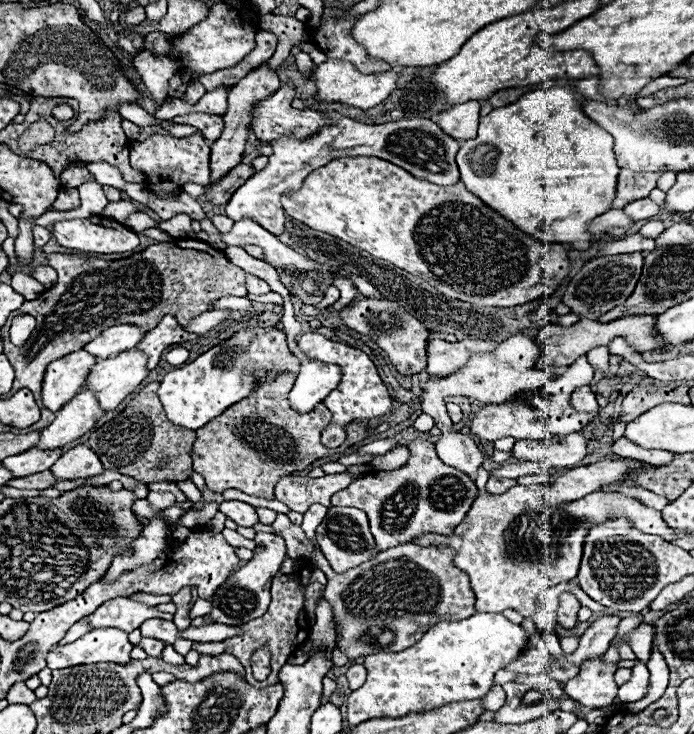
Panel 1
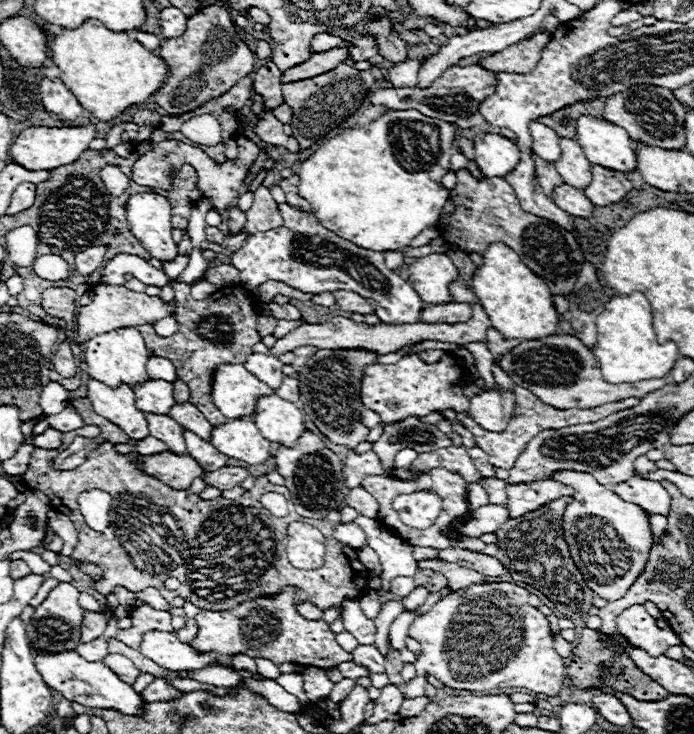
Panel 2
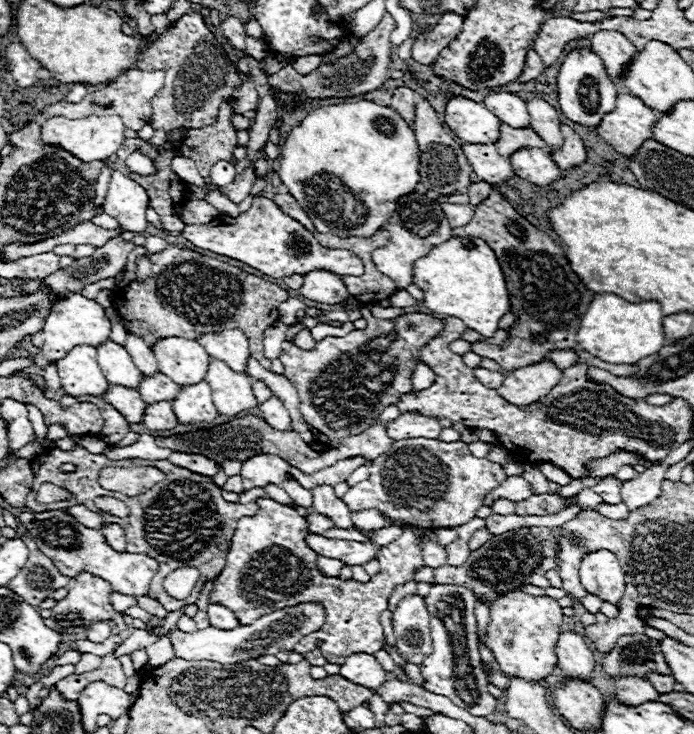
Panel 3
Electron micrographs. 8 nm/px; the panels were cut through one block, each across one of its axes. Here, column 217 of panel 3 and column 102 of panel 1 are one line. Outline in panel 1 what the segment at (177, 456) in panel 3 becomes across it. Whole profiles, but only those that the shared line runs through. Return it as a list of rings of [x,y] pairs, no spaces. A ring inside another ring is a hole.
[[[74,446],[62,454],[62,458],[52,466],[52,474],[58,480],[76,480],[76,478],[90,478],[104,472],[100,458],[86,446]]]

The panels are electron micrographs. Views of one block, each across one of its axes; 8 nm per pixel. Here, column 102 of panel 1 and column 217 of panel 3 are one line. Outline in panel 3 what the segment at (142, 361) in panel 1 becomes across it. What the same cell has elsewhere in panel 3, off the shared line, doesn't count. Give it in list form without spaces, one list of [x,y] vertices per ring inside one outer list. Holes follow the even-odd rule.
[[[212,360],[208,364],[206,382],[212,388],[212,398],[220,414],[234,416],[242,410],[258,406],[252,394],[250,378],[242,372],[234,372],[222,360]]]

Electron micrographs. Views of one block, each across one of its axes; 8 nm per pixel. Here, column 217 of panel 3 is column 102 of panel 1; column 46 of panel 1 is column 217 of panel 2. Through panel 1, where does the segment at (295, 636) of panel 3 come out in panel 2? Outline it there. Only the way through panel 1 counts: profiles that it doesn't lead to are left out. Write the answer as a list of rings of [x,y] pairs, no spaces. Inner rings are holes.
[[[150,630],[142,636],[140,652],[154,660],[158,666],[166,670],[202,670],[212,666],[218,656],[216,654],[202,654],[194,650],[190,644],[180,642],[172,632]]]

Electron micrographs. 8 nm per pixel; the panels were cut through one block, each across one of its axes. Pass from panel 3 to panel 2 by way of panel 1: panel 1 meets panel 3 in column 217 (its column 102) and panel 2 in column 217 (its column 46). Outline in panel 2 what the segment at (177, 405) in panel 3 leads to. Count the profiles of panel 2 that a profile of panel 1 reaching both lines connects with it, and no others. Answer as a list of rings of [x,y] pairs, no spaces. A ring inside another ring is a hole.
[[[234,418],[222,426],[214,426],[210,442],[222,454],[248,464],[262,464],[270,458],[270,442],[258,432],[252,418]]]

